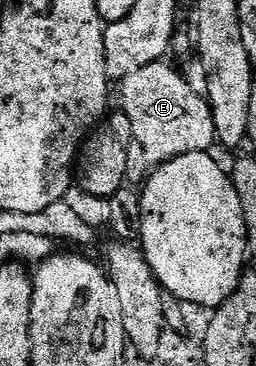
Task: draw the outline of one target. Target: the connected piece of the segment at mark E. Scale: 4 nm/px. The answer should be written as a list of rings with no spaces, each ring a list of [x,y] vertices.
[[[161,59],[146,67],[141,67],[138,71],[134,71],[134,75],[126,75],[118,85],[120,89],[119,112],[124,113],[126,119],[130,119],[133,142],[143,142],[147,153],[145,163],[148,167],[162,165],[165,161],[173,161],[176,157],[181,157],[183,153],[203,153],[211,150],[213,148],[211,145],[217,144],[212,108],[201,94],[192,90],[183,72],[179,68],[171,69],[166,62],[167,60]]]

